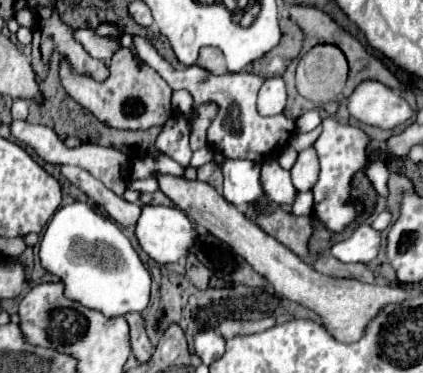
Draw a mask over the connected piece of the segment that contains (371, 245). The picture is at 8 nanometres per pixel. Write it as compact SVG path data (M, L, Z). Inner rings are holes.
M363 223L355 233L331 247L331 255L343 263L369 263L381 249L381 231Z

